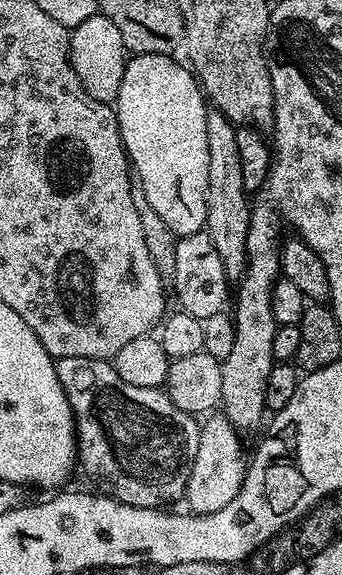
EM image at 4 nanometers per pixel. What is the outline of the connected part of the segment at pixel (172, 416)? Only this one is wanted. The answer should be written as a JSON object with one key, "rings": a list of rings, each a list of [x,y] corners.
{"rings":[[[57,357],[55,363],[58,383],[66,391],[76,420],[78,465],[90,480],[96,481],[95,488],[103,496],[143,509],[159,509],[171,506],[171,501],[179,502],[190,479],[190,467],[194,467],[201,422],[193,414],[174,407],[163,388],[130,387],[130,383],[118,379],[118,371],[108,361]]]}

